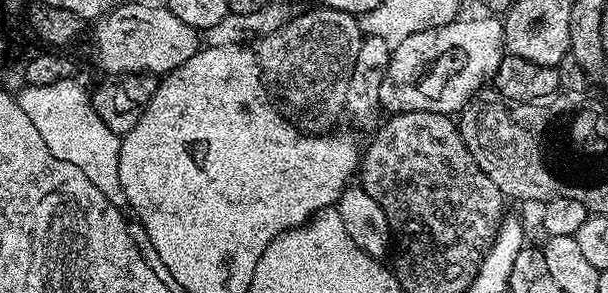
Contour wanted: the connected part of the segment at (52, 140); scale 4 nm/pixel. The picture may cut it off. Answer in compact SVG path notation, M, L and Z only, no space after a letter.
M79 79L50 82L50 86L21 87L18 99L22 110L26 110L26 118L34 122L38 134L42 134L42 142L50 146L50 154L54 158L62 158L62 162L71 162L78 166L110 202L117 206L124 204L122 178L118 178L118 162L120 161L121 137L102 118L98 118L98 110L94 110L89 89L79 84Z

